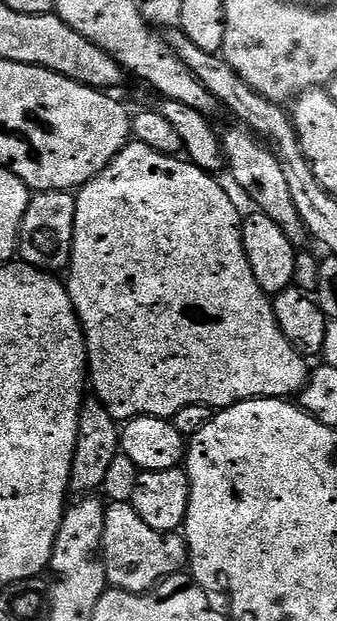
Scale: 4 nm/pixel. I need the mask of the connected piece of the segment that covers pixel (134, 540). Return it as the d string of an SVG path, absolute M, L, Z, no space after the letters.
M128 502L107 505L102 541L102 562L106 565L106 581L113 589L127 590L129 594L145 594L159 582L175 577L187 565L186 540L181 533L161 534L148 528L144 520Z

